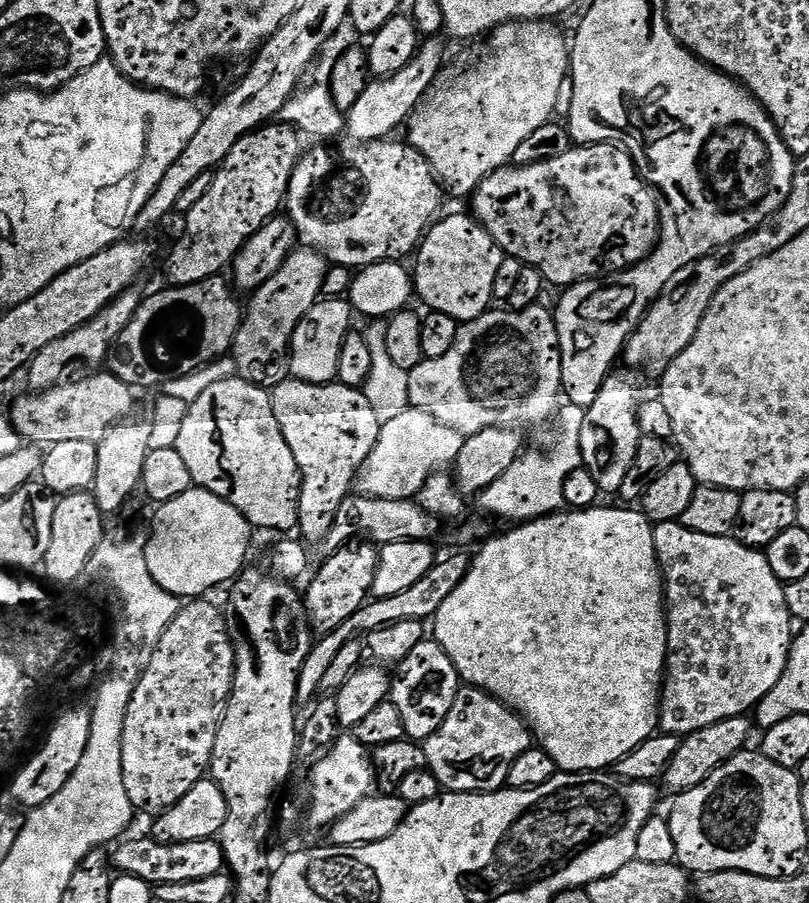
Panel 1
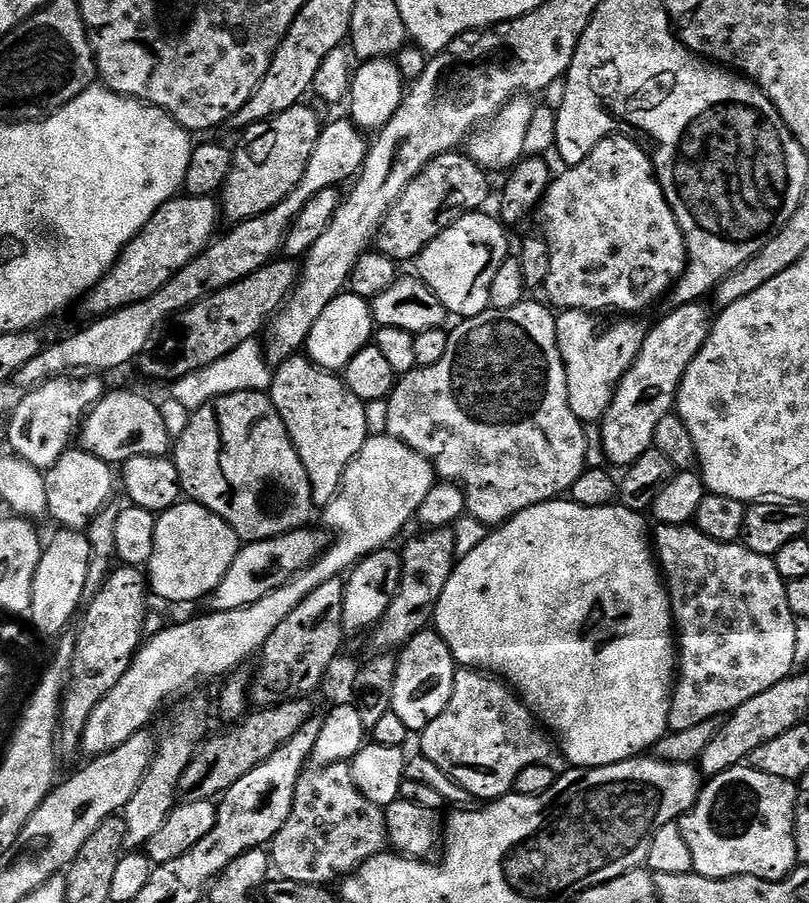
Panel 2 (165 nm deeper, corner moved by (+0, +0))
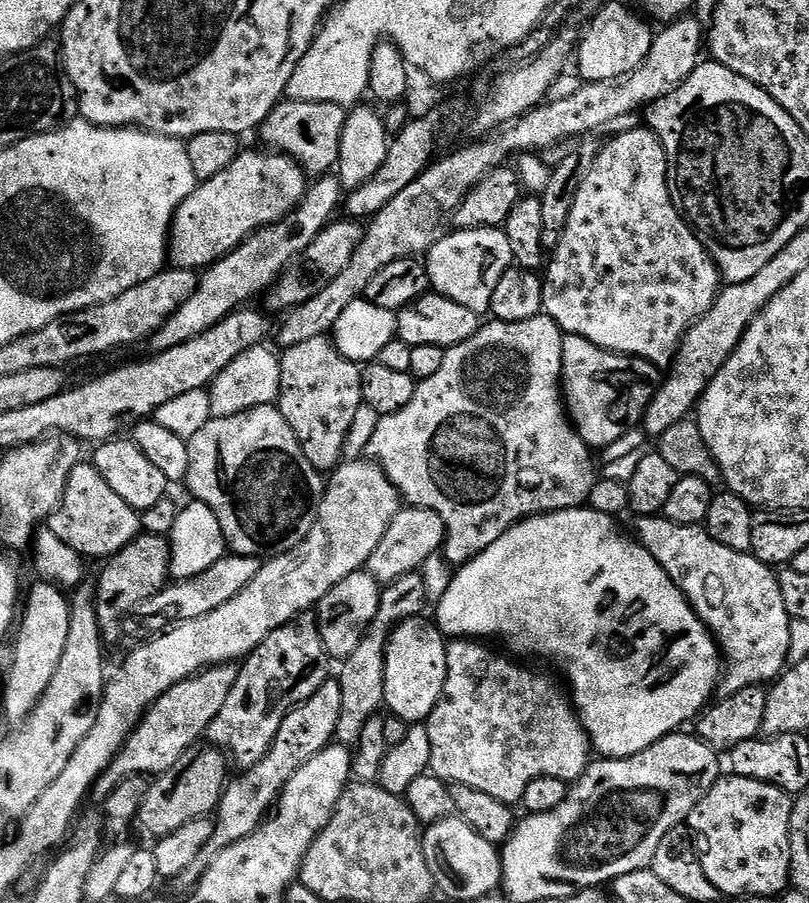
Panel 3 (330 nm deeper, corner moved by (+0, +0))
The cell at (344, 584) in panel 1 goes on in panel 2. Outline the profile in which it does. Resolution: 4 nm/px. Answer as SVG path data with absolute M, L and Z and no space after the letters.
M340 578L322 582L322 586L318 586L314 594L306 594L306 598L286 614L278 630L270 634L258 656L260 669L256 672L256 680L254 676L250 684L250 696L255 703L257 700L257 705L271 706L282 700L307 697L316 684L323 682L328 667L340 652L340 643L346 639L342 618L344 586L345 581Z

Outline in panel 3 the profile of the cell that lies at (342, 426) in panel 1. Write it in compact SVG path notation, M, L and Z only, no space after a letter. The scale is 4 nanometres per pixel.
M328 336L298 342L298 346L283 349L279 357L281 388L278 407L282 418L290 422L302 454L310 458L321 474L331 473L345 459L344 447L350 426L362 406L361 365L353 364L336 349Z

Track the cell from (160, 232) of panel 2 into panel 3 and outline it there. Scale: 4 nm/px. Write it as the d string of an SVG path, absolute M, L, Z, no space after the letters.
M248 150L241 151L238 158L234 158L234 162L230 162L230 166L226 166L226 170L222 170L222 174L217 174L215 178L210 178L203 182L197 183L194 191L191 192L182 202L182 206L178 208L172 219L172 227L168 230L168 254L171 263L178 268L190 268L193 270L203 270L209 268L214 262L218 262L226 254L230 254L236 247L244 240L248 240L258 230L262 230L266 226L276 224L280 220L289 219L295 213L296 207L302 202L304 193L308 190L310 183L309 177L306 175L303 168L300 167L296 161L290 159L283 154L277 154L272 150L264 150L268 152L248 152Z

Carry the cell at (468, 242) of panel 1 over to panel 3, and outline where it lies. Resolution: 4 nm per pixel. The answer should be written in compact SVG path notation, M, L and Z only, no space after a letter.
M461 228L449 231L426 254L429 285L439 295L466 306L466 310L484 314L488 312L490 298L494 298L494 286L498 286L502 274L513 267L510 254L510 238L499 228Z

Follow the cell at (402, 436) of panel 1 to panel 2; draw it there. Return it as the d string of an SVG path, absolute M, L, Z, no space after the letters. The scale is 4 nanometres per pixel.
M369 435L362 450L348 463L344 471L344 477L340 483L340 489L336 497L322 509L324 516L323 527L336 537L331 537L330 543L320 554L320 559L313 560L307 568L301 570L297 576L292 576L281 588L275 588L273 592L267 592L258 602L254 602L245 608L230 610L229 612L209 611L208 616L196 616L193 620L184 620L181 624L170 623L164 626L156 635L149 635L140 645L140 649L132 657L132 665L122 674L113 690L106 694L106 698L99 702L91 714L85 719L84 730L80 732L80 747L87 753L87 757L101 756L108 753L122 742L130 742L134 734L145 731L148 724L156 716L156 711L167 702L171 696L179 694L183 688L188 688L199 676L220 676L224 678L233 670L241 667L240 663L250 656L255 657L263 649L265 642L278 630L278 626L306 598L306 594L314 594L322 582L330 582L343 577L345 573L356 567L365 556L376 552L380 548L387 548L393 542L392 539L407 526L413 523L416 511L422 506L426 494L438 482L436 469L422 454L418 454L410 446L406 446L398 438L390 435Z

